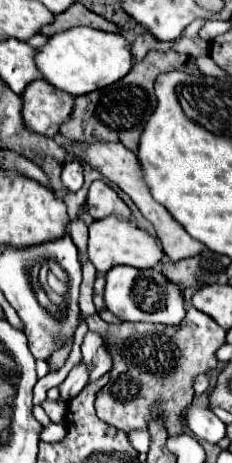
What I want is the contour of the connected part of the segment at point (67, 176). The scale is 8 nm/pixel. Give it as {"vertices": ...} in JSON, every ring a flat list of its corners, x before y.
{"vertices":[[66,162,62,170,62,182,70,192,76,192,82,188,84,178,82,178,82,164,80,162]]}

